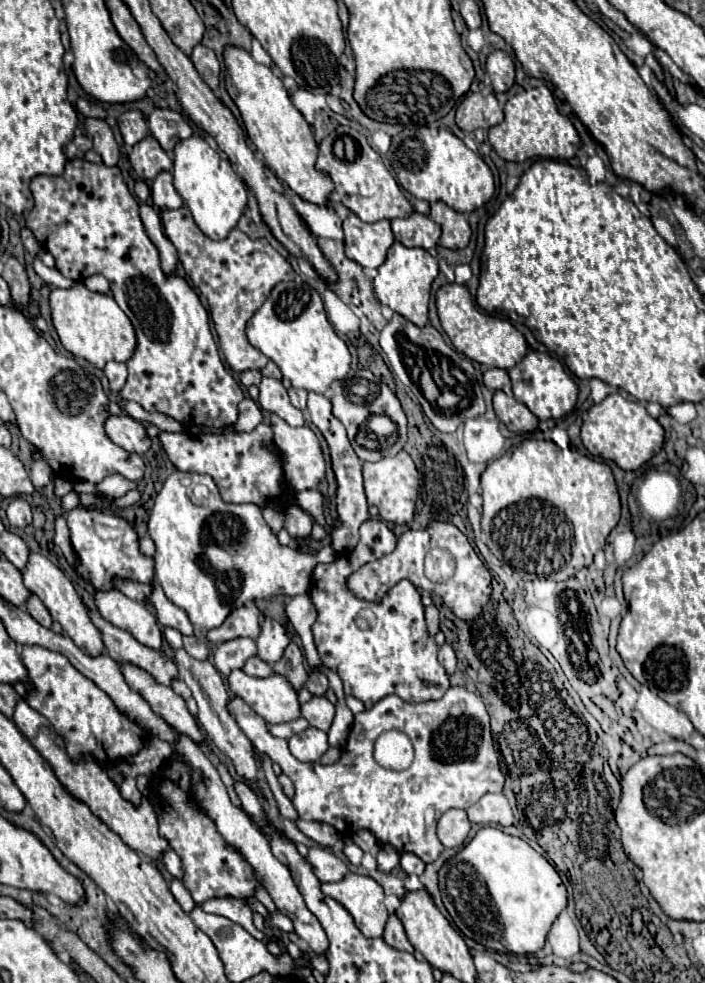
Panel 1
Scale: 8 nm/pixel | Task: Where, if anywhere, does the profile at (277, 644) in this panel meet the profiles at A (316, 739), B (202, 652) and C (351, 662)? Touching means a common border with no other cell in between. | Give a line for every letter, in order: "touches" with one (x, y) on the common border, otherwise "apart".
A: apart
B: apart
C: apart

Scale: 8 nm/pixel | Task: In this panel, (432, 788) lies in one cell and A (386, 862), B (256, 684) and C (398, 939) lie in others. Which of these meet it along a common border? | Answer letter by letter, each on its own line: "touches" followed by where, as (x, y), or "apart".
A: touches (393, 847)
B: touches (251, 708)
C: apart

